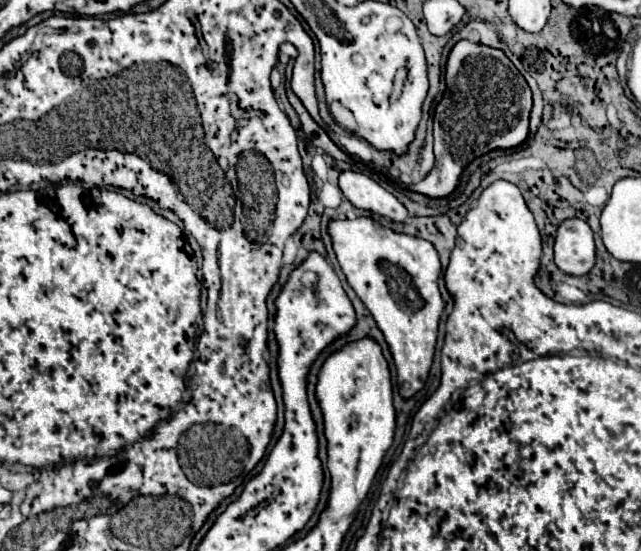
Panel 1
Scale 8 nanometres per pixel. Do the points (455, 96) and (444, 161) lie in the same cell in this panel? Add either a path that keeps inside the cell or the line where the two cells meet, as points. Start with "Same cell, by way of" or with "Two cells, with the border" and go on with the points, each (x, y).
Same cell, by way of (447, 129)

